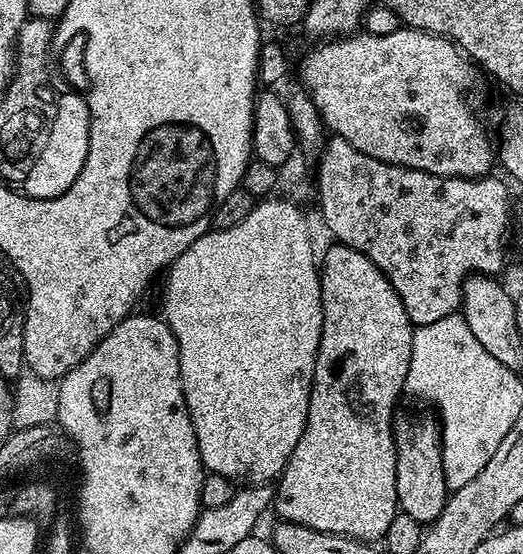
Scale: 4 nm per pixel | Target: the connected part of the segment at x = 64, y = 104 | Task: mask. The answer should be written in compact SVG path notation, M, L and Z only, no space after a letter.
M69 91L59 97L45 132L44 143L33 168L27 173L22 184L23 194L34 200L52 200L68 191L77 180L85 165L89 152L90 111L87 98L76 91Z

